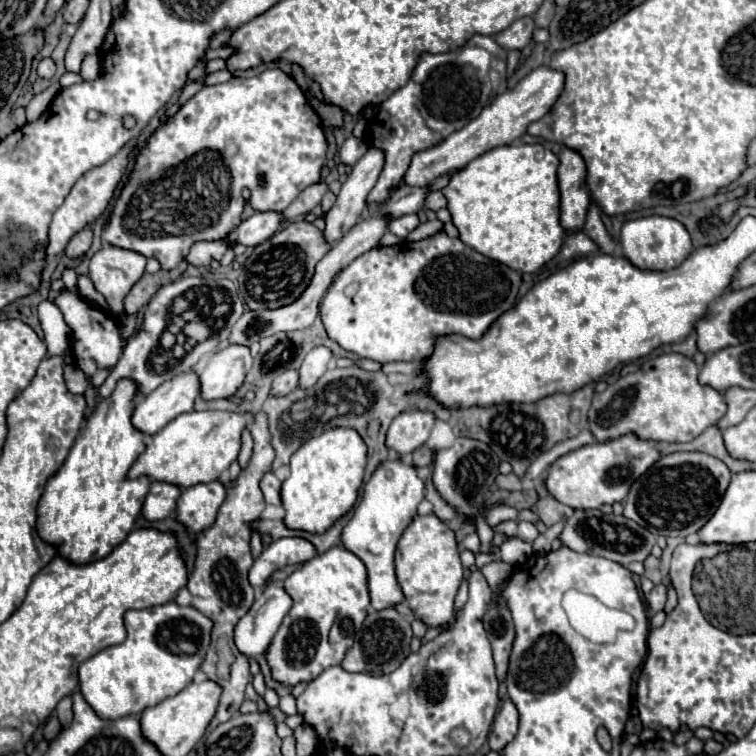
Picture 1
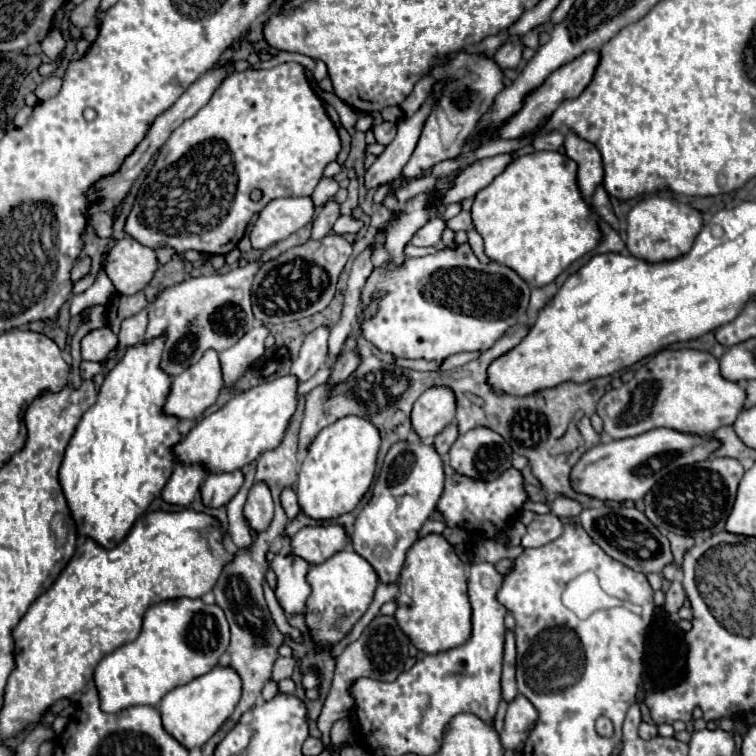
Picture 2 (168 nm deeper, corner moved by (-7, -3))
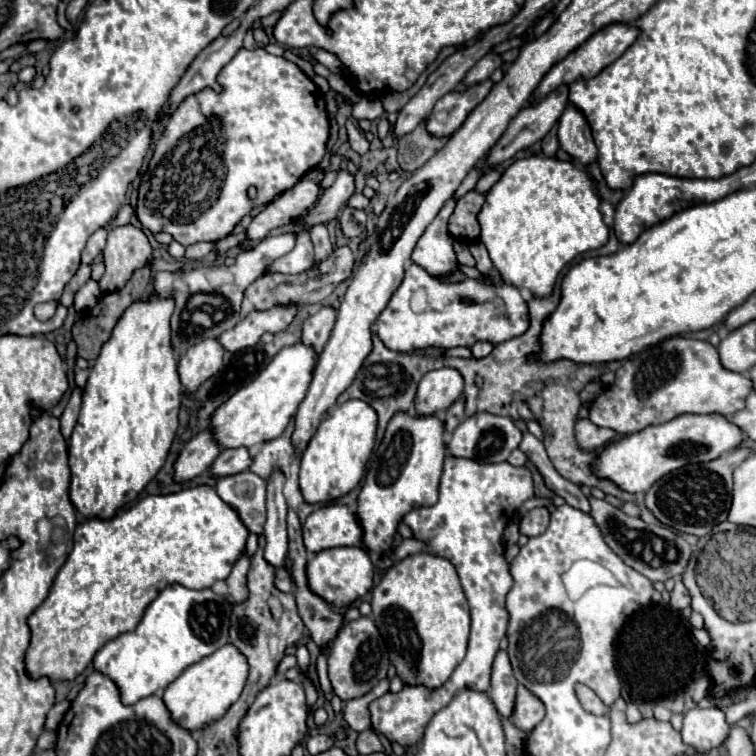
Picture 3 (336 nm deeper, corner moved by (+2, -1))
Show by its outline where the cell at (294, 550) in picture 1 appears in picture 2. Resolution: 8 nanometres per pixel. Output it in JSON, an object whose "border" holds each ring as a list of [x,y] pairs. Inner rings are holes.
{"border":[[[307,526],[301,528],[295,536],[291,536],[291,554],[297,558],[303,558],[307,564],[321,564],[327,558],[331,558],[335,552],[343,550],[349,536],[341,526]]]}

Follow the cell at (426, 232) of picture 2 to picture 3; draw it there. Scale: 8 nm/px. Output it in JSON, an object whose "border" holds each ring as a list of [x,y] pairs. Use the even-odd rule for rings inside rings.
{"border":[[[450,198],[438,212],[434,222],[426,228],[412,252],[412,262],[442,282],[462,282],[466,278],[462,270],[458,270],[458,258],[452,248],[452,236],[448,234],[448,218],[454,206],[456,198]]]}

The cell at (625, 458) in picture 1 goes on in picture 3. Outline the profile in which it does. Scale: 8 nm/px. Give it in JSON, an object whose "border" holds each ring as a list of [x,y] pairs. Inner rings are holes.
{"border":[[[682,414],[666,424],[648,426],[610,444],[600,454],[594,468],[598,476],[614,480],[626,492],[646,492],[664,474],[674,472],[686,464],[710,462],[720,454],[738,448],[742,440],[744,432],[722,414]]]}

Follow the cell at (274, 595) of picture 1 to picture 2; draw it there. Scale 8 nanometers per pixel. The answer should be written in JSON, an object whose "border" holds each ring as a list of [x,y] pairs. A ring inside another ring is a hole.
{"border":[[[283,538],[283,548],[273,560],[273,570],[277,574],[275,596],[285,610],[285,614],[303,614],[305,602],[311,594],[309,584],[305,582],[305,574],[309,564],[297,556],[289,556],[289,538]]]}

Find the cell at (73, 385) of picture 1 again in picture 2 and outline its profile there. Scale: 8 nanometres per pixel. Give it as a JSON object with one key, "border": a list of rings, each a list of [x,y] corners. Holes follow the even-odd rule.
{"border":[[[83,362],[81,364],[81,378],[83,380],[91,380],[97,372],[101,372],[103,362]]]}

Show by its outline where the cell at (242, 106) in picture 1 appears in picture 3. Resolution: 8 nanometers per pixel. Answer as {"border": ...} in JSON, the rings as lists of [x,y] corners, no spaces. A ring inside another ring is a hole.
{"border":[[[256,46],[254,50],[246,50],[246,48],[240,48],[234,58],[218,72],[216,76],[216,82],[220,84],[220,92],[216,92],[214,88],[204,88],[188,98],[184,98],[180,102],[180,106],[174,110],[174,114],[170,116],[168,124],[166,124],[166,130],[162,134],[162,138],[156,142],[156,148],[154,148],[154,154],[152,154],[152,160],[148,164],[148,170],[146,174],[142,176],[142,184],[140,184],[140,194],[138,194],[138,206],[136,206],[136,214],[142,222],[144,228],[152,230],[152,234],[164,230],[168,234],[172,234],[174,240],[178,240],[182,246],[190,246],[194,242],[218,242],[222,238],[226,238],[234,226],[246,216],[252,212],[252,208],[256,206],[262,206],[262,204],[268,204],[278,192],[284,192],[288,188],[292,188],[308,170],[312,170],[324,156],[326,152],[326,142],[328,142],[328,136],[330,136],[330,122],[328,122],[328,112],[326,112],[326,100],[324,100],[324,94],[318,90],[318,86],[294,64],[294,62],[288,62],[286,58],[282,56],[272,56],[268,54],[264,48]],[[254,186],[256,188],[256,198],[250,198],[248,196],[248,188]]]}

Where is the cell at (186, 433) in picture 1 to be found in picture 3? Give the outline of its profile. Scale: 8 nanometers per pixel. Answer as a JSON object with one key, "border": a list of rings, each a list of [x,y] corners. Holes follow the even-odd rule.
{"border":[[[296,342],[290,346],[284,346],[272,362],[256,376],[252,382],[242,386],[216,414],[212,416],[210,426],[220,426],[220,446],[224,448],[240,448],[240,446],[254,446],[262,440],[272,440],[284,432],[290,418],[296,414],[300,402],[304,400],[306,388],[312,380],[312,370],[318,362],[318,354],[314,346],[308,346],[304,342]]]}

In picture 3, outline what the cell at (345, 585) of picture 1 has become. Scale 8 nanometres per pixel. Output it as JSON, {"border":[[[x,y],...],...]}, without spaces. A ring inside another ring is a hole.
{"border":[[[342,546],[342,548],[328,548],[316,552],[308,560],[308,584],[314,594],[320,594],[326,602],[334,606],[348,606],[360,600],[372,586],[374,586],[374,566],[366,550],[358,546]]]}

